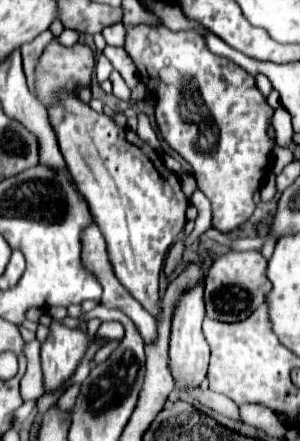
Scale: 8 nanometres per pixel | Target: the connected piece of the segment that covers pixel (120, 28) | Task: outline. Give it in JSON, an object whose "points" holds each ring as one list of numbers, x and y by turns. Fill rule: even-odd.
{"points":[[121,22,103,28,103,36,109,46,123,46,125,44,125,26]]}

